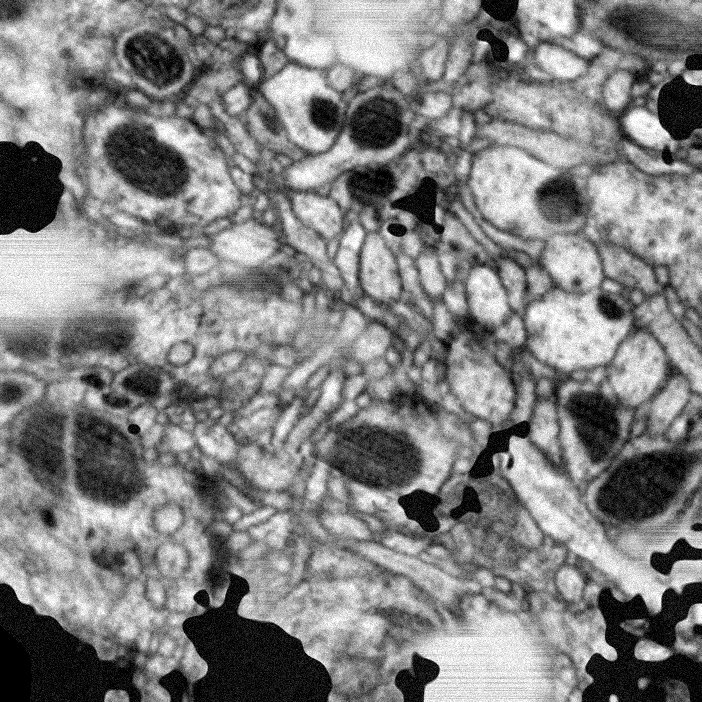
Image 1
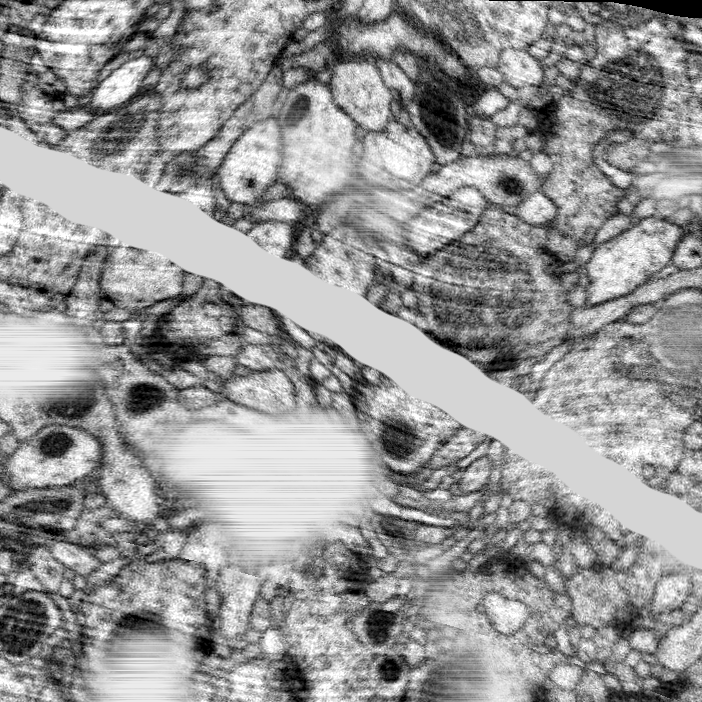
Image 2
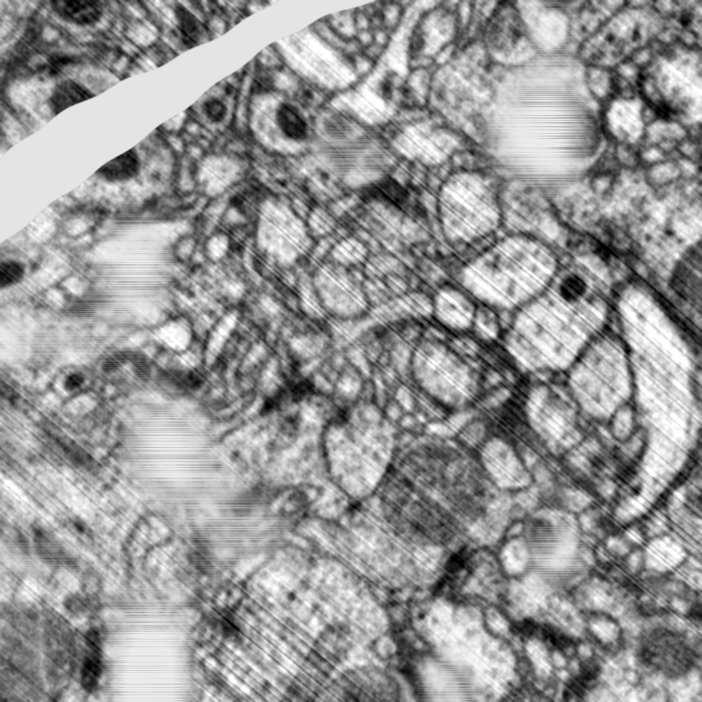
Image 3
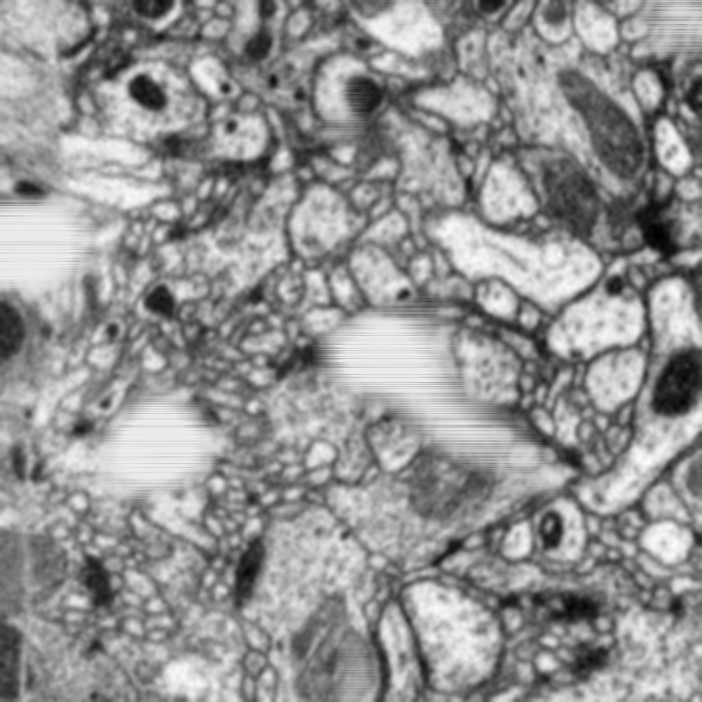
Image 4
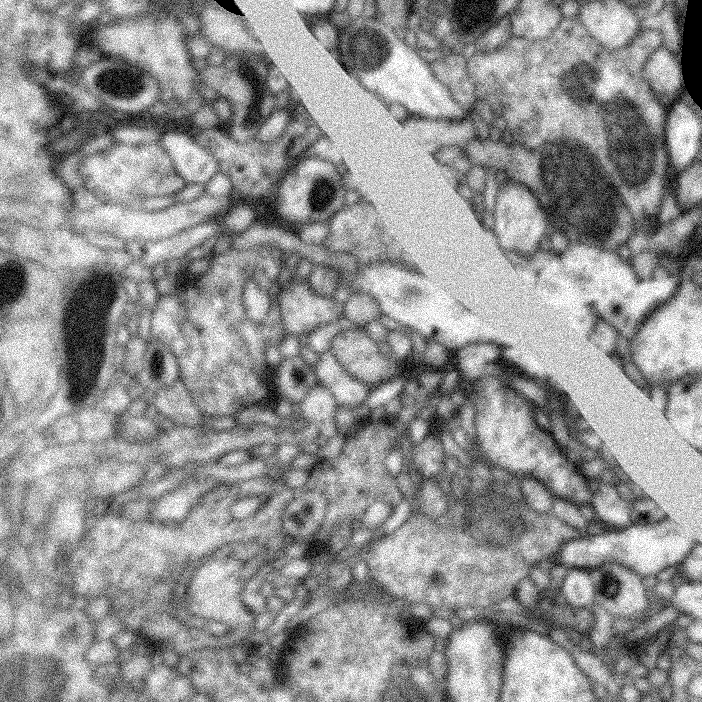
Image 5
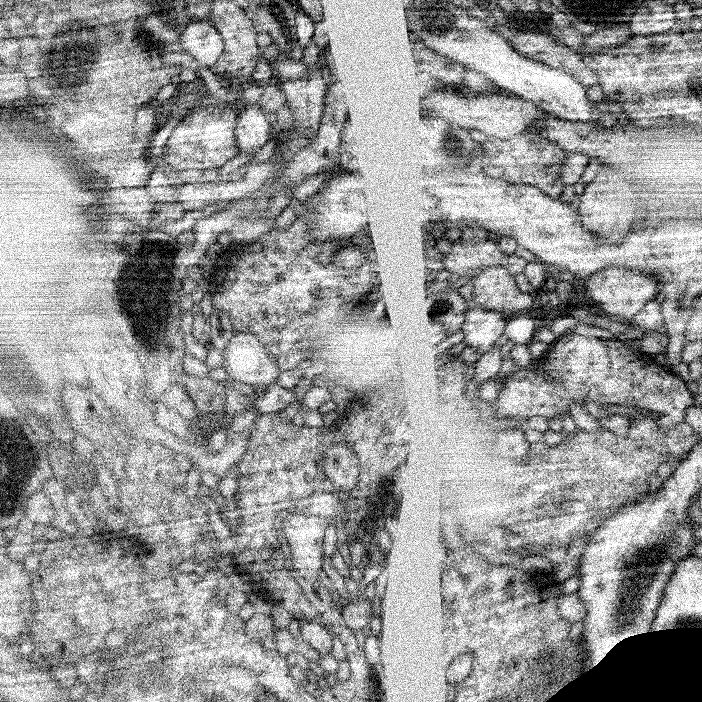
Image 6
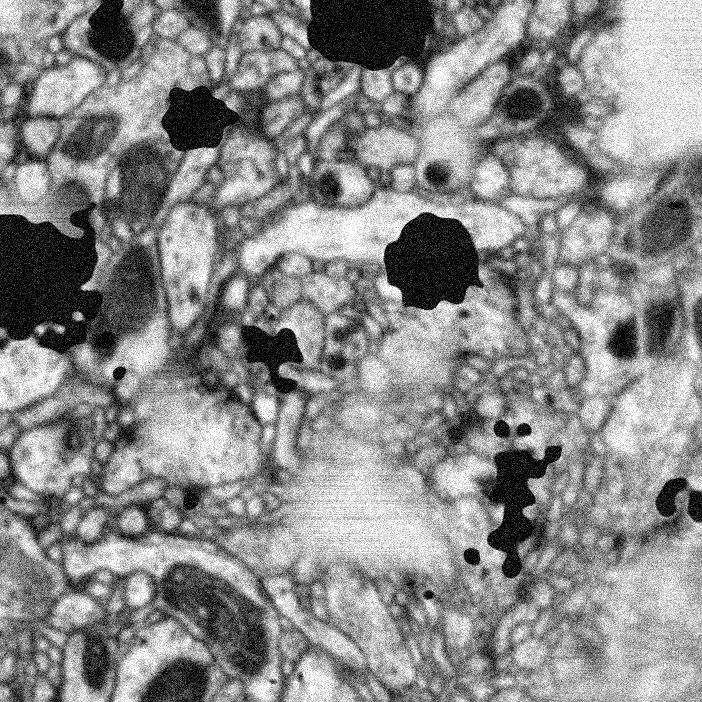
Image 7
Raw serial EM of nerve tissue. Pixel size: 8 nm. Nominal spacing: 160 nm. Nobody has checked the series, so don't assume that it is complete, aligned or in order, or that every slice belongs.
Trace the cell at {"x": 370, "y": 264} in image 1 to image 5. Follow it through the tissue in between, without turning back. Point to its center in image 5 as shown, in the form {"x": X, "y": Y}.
{"x": 356, "y": 349}

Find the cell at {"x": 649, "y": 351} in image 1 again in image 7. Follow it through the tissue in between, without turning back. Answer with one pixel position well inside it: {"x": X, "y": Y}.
{"x": 44, "y": 461}

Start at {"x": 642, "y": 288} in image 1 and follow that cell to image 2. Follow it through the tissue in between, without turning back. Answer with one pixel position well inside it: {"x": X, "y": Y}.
{"x": 260, "y": 104}

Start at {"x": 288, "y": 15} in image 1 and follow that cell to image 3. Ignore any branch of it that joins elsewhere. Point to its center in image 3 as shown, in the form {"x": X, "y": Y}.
{"x": 319, "y": 64}

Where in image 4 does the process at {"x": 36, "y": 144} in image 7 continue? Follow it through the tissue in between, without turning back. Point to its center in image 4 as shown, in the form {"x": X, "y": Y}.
{"x": 650, "y": 91}

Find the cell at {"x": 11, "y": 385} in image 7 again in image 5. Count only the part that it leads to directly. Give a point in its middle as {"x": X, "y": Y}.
{"x": 694, "y": 335}

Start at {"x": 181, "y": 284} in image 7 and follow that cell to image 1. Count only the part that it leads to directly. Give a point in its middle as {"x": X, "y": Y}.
{"x": 524, "y": 195}

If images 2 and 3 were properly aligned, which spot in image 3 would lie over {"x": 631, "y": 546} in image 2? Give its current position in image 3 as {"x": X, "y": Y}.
{"x": 203, "y": 681}

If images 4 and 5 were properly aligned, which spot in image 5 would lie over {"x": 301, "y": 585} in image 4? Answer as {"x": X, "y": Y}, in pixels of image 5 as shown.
{"x": 348, "y": 645}

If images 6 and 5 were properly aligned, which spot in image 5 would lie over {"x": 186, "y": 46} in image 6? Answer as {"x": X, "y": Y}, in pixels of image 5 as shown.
{"x": 91, "y": 86}

